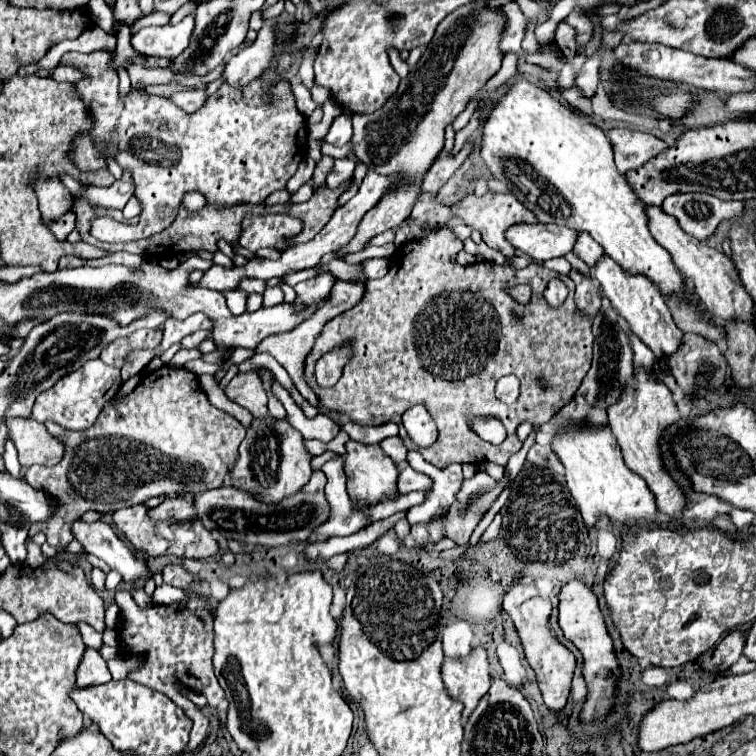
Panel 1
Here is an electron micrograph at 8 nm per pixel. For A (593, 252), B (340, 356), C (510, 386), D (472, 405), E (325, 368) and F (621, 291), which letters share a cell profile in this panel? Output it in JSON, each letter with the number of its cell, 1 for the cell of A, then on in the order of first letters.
{"A":1,"B":2,"C":3,"D":4,"E":2,"F":5}

